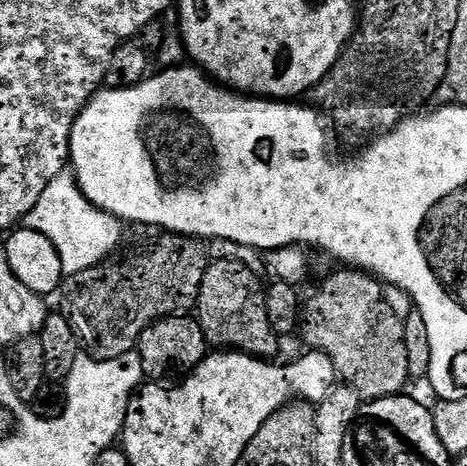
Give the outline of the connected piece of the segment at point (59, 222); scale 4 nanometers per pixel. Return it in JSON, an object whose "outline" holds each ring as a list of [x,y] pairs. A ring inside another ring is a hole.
{"outline":[[[68,169],[46,187],[37,205],[24,220],[24,225],[27,230],[40,232],[44,237],[50,238],[51,243],[59,251],[67,276],[76,275],[105,262],[117,247],[124,227],[123,222],[115,215],[93,206],[81,193],[75,174]]]}

